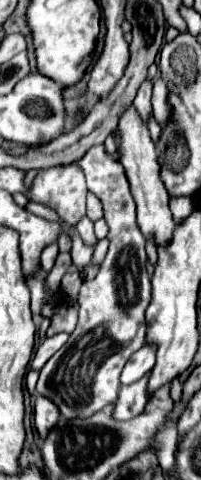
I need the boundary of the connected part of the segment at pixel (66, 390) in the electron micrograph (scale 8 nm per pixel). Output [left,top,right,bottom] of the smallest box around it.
[36,144,150,418]

